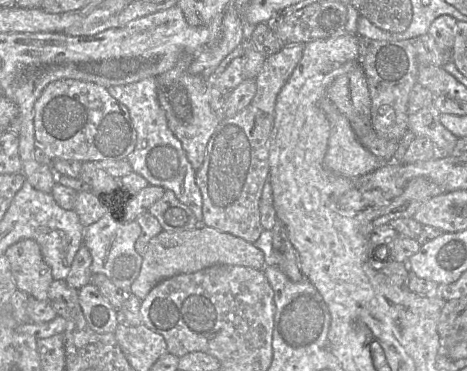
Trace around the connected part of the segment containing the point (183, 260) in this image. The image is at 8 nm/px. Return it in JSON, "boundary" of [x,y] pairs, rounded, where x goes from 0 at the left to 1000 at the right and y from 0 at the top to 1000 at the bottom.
{"boundary":[[[422,601],[418,617],[388,625],[347,620],[319,650],[298,741],[283,763],[278,790],[306,809],[336,763],[355,749],[471,712],[561,725],[567,704],[561,677],[544,658],[439,604]]]}

